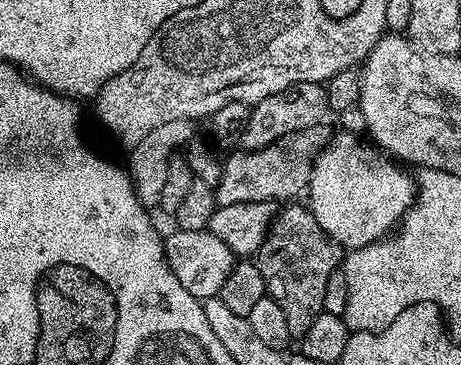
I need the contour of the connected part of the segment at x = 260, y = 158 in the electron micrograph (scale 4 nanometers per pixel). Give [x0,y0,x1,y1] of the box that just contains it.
[214,124,330,205]

